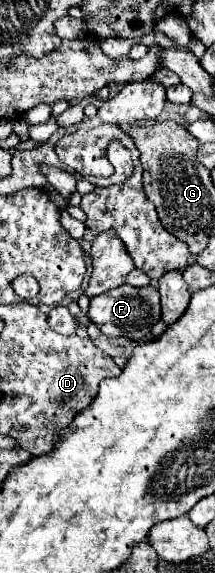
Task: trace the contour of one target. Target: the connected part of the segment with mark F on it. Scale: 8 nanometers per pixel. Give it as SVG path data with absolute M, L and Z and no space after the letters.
M120 285L116 289L110 289L108 293L96 295L90 299L88 317L92 323L98 325L98 329L106 337L128 337L128 339L148 339L150 327L156 319L160 319L160 295L158 289L152 285L146 287L132 287L132 285Z

